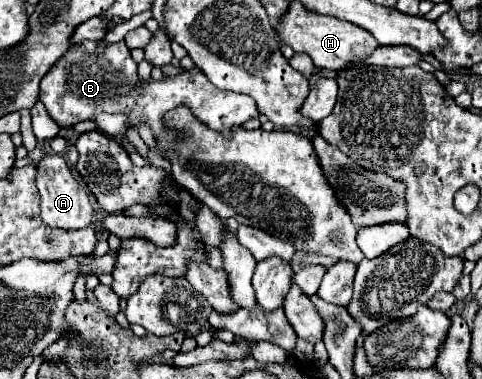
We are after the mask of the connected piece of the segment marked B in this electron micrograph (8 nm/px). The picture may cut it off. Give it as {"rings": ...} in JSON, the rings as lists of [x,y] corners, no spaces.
{"rings":[[[83,41],[69,47],[69,51],[41,79],[41,103],[49,111],[51,119],[63,129],[81,121],[95,121],[97,129],[111,137],[119,137],[121,141],[127,141],[127,129],[147,123],[163,159],[169,159],[167,151],[175,151],[181,139],[179,131],[165,125],[167,111],[175,107],[189,107],[203,125],[223,133],[227,139],[233,133],[233,125],[243,125],[245,121],[259,117],[257,103],[251,101],[249,95],[215,89],[197,67],[161,81],[141,81],[137,75],[137,63],[133,61],[125,41]]]}

